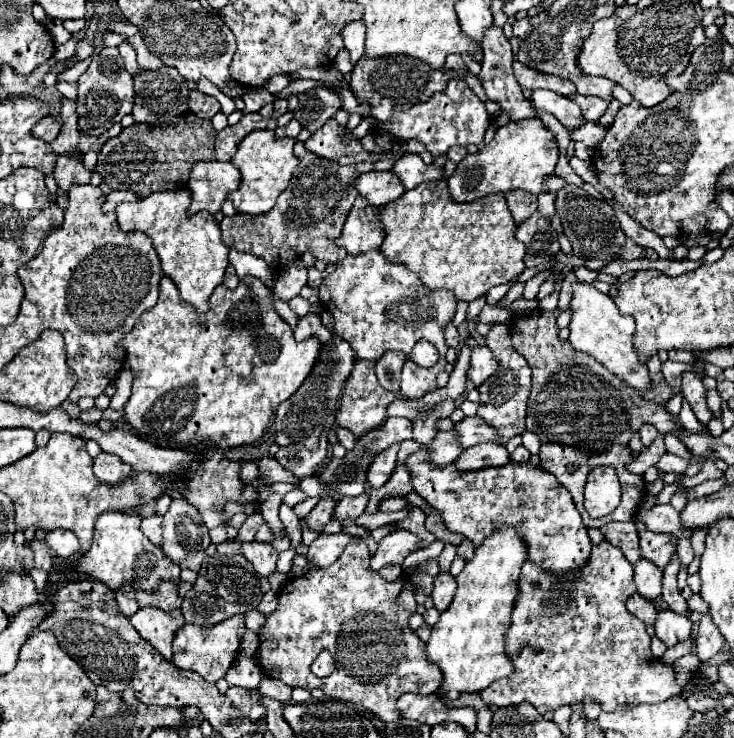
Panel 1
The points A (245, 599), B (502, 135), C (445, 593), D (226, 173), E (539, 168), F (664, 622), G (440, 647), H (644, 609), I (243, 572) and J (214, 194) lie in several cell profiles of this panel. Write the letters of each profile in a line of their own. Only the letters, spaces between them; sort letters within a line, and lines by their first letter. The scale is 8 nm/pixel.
A I
B E
C
D J
F
G
H

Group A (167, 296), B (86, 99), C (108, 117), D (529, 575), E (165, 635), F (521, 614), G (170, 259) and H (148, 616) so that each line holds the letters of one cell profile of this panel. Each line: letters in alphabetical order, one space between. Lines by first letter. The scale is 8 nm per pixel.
A
B C
D F
E H
G

